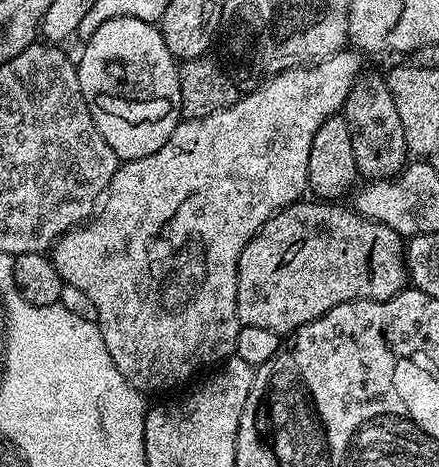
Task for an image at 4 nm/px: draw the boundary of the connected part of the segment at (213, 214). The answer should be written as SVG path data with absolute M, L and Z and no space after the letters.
M346 48L322 62L306 65L304 68L282 70L280 74L272 75L258 90L249 95L238 97L234 106L223 108L219 112L211 112L211 116L190 118L177 123L175 132L159 148L159 152L151 152L151 156L143 156L134 162L122 161L118 165L115 176L109 181L107 193L103 198L103 205L99 213L92 220L72 229L57 239L51 250L51 257L55 268L59 272L61 281L67 286L81 289L95 304L97 313L96 324L101 329L103 344L107 352L111 352L111 360L119 372L142 392L149 390L169 390L180 382L185 382L196 370L204 366L216 367L233 354L235 336L242 328L237 318L237 265L243 248L261 230L261 225L274 218L280 210L286 210L306 193L309 185L307 160L311 156L311 140L315 132L329 118L334 117L344 107L347 96L351 92L354 82L362 73L360 53Z

